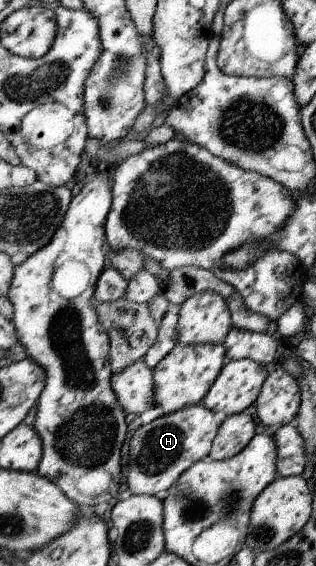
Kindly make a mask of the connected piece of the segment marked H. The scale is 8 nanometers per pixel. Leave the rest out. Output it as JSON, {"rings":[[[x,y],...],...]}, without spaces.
{"rings":[[[202,403],[181,409],[179,412],[148,417],[131,440],[128,460],[128,485],[132,494],[157,496],[211,452],[212,440],[219,433],[215,413]]]}

